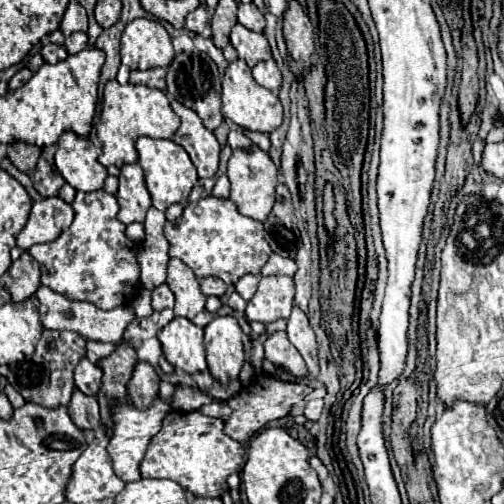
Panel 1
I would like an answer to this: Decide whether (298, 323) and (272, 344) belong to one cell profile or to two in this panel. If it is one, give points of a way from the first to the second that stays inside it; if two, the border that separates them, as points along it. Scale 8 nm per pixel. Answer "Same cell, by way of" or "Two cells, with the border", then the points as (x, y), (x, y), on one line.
Two cells, with the border (285, 331), (291, 344), (297, 348), (299, 354), (303, 357), (307, 365), (309, 377)

